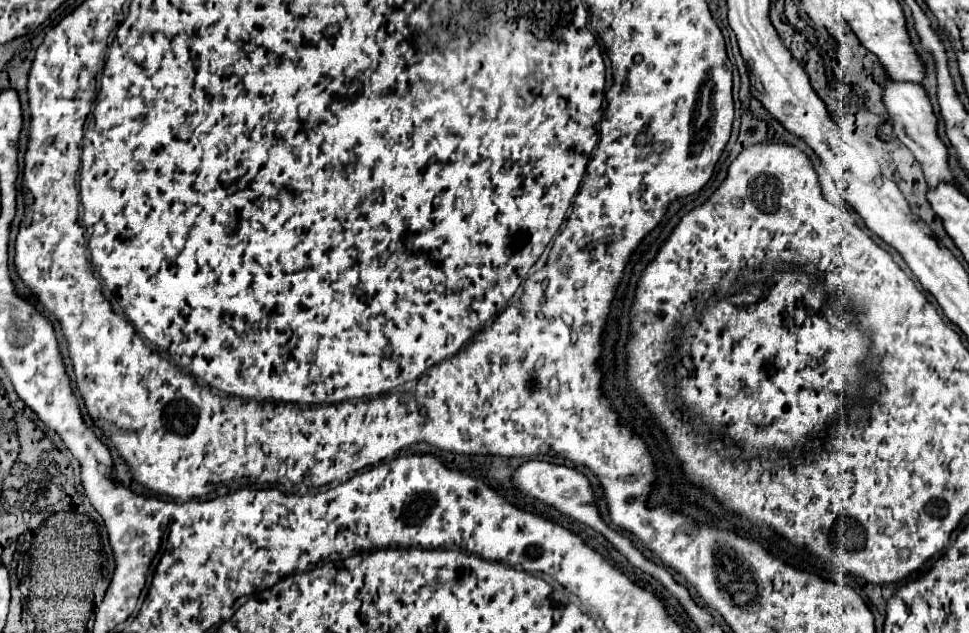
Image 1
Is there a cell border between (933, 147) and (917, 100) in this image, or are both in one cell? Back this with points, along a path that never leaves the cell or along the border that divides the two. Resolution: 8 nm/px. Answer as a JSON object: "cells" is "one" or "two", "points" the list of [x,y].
{"cells":"one","points":[[914,127]]}

